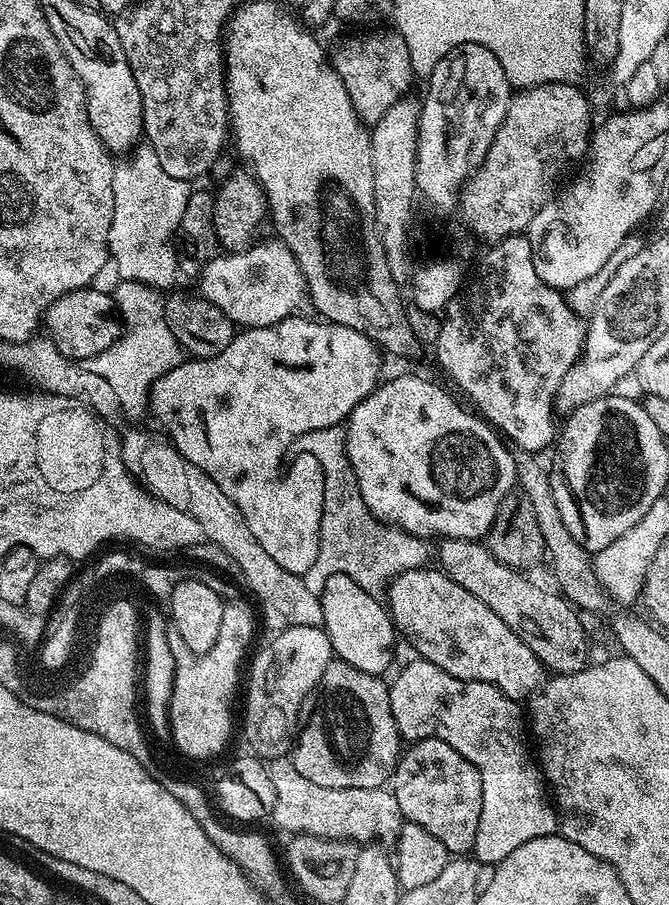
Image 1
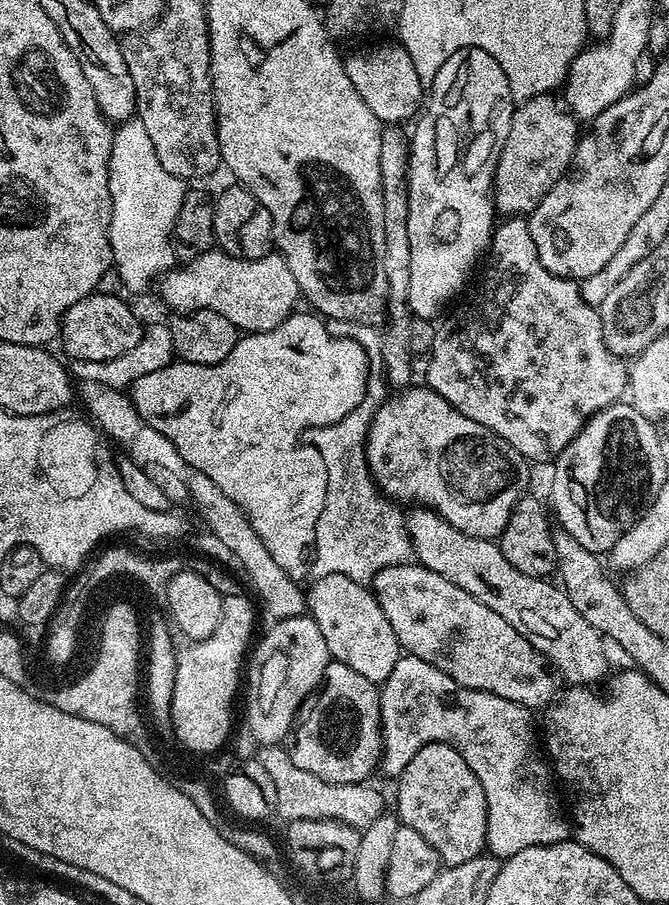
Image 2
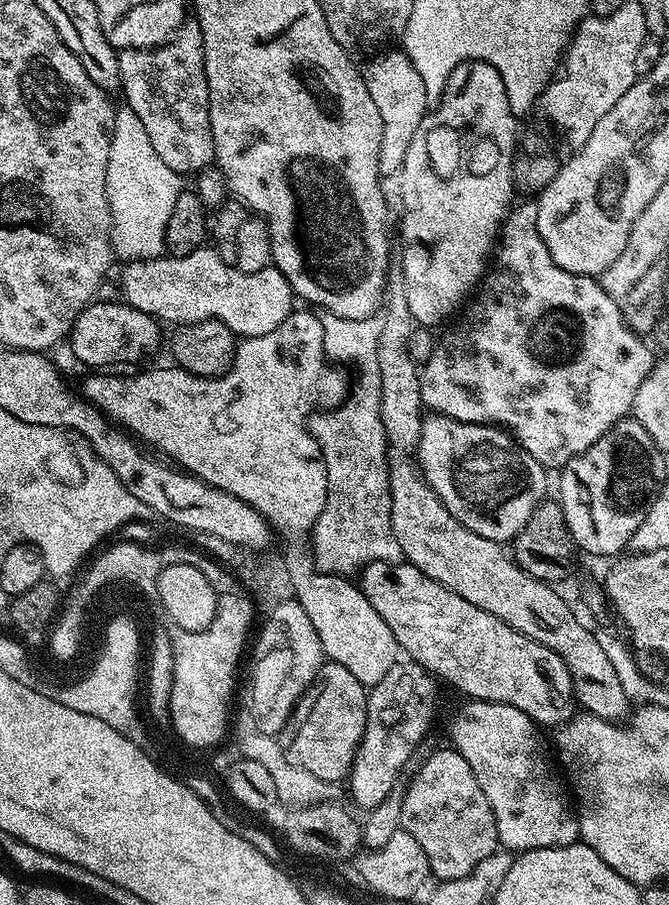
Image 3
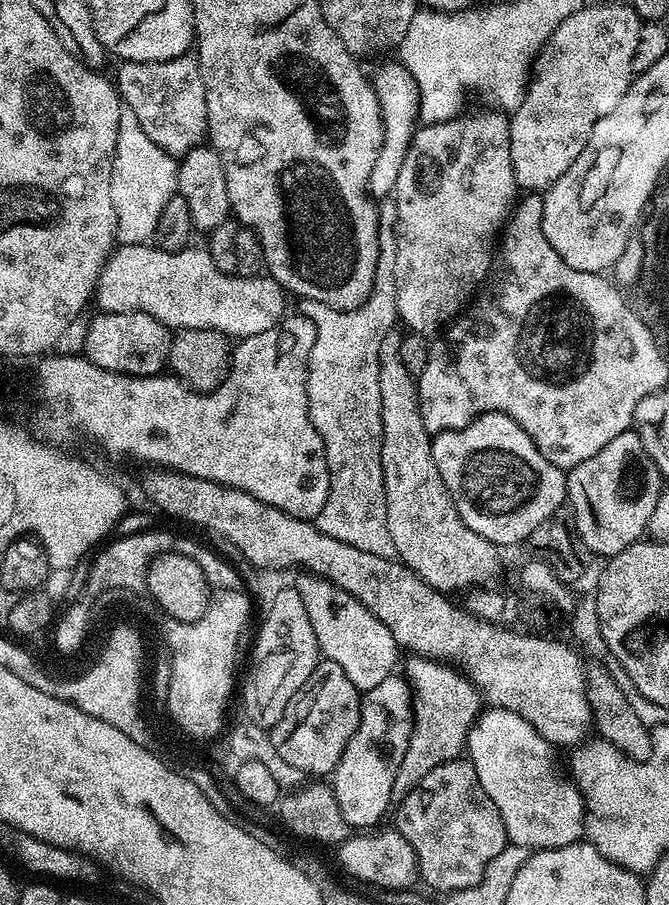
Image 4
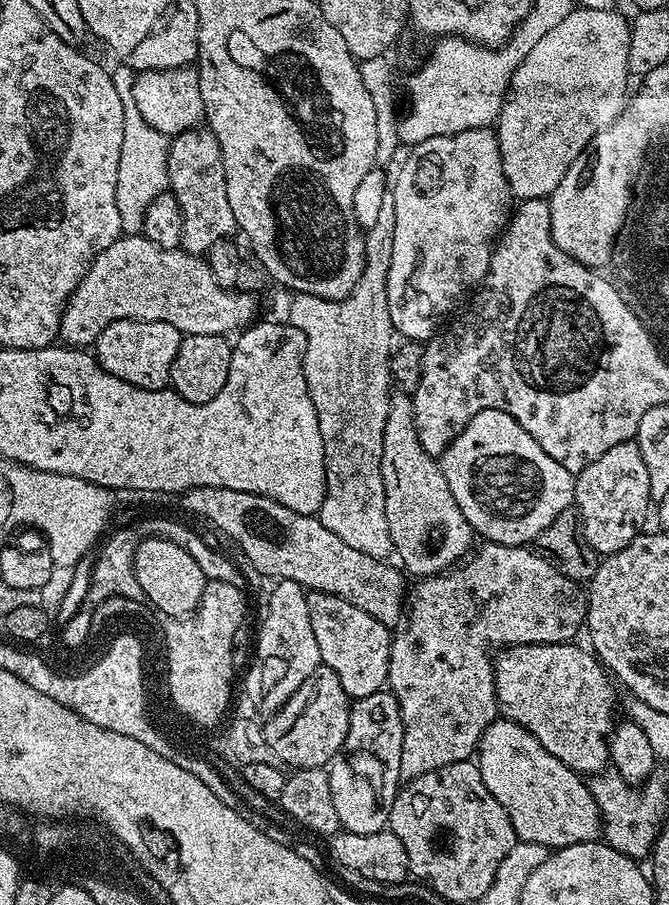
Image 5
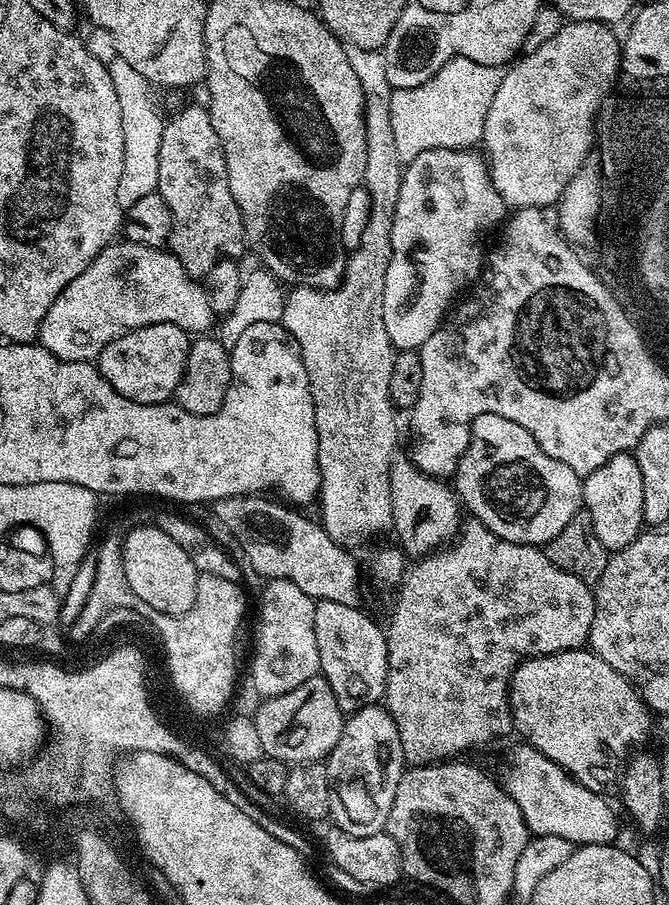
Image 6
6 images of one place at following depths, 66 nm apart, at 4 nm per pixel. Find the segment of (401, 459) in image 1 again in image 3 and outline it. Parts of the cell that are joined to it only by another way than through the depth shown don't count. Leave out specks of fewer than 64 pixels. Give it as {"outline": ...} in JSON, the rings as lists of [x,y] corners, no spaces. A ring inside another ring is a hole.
{"outline":[[[428,414],[423,419],[420,441],[416,447],[416,462],[420,465],[421,472],[424,473],[426,483],[432,487],[434,494],[438,494],[442,506],[446,506],[446,510],[450,510],[450,514],[454,514],[454,518],[458,518],[458,522],[462,522],[462,526],[466,526],[466,530],[474,530],[474,534],[482,534],[482,538],[490,538],[497,542],[515,541],[517,534],[522,530],[522,526],[526,526],[526,522],[530,522],[530,514],[534,514],[534,510],[538,505],[544,503],[549,495],[549,473],[546,469],[534,458],[530,458],[530,454],[526,454],[526,450],[512,435],[507,431],[501,430],[499,427],[486,424],[467,424],[466,422],[458,422],[454,418],[439,414]]]}

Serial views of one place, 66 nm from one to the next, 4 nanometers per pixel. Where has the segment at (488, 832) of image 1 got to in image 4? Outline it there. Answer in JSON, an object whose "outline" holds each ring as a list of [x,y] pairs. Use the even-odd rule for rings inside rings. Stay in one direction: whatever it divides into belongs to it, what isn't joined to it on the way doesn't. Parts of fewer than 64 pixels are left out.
{"outline":[[[393,674],[382,678],[382,682],[378,682],[378,686],[374,686],[370,691],[363,693],[360,702],[360,721],[358,722],[358,730],[354,730],[354,738],[350,738],[350,742],[346,742],[346,750],[342,752],[342,758],[338,762],[335,772],[330,777],[330,787],[332,792],[338,798],[338,806],[342,806],[342,814],[348,822],[349,829],[352,830],[372,830],[377,827],[376,824],[384,816],[384,811],[389,811],[392,799],[390,798],[390,790],[394,786],[394,778],[398,775],[398,766],[402,766],[402,754],[406,754],[406,746],[410,742],[410,734],[412,733],[412,687],[408,685],[407,679],[403,675]],[[488,706],[481,711],[480,717],[474,722],[474,726],[468,735],[466,756],[467,759],[471,760],[474,770],[478,774],[478,782],[482,782],[482,790],[486,790],[486,794],[490,794],[490,802],[494,802],[494,806],[498,806],[498,814],[502,814],[502,826],[506,826],[509,844],[517,844],[529,850],[561,848],[577,843],[585,835],[584,799],[580,797],[580,792],[576,789],[576,785],[572,783],[569,773],[565,769],[564,772],[560,769],[560,764],[556,761],[556,755],[558,755],[557,749],[548,744],[546,738],[542,738],[542,734],[538,734],[538,730],[534,730],[534,726],[530,726],[530,722],[526,722],[526,718],[522,718],[522,714],[514,714],[514,710],[502,710],[501,708]]]}

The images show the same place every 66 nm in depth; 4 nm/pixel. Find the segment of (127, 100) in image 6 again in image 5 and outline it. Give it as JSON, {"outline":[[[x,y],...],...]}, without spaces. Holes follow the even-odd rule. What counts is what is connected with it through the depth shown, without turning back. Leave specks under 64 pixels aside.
{"outline":[[[123,66],[117,67],[112,72],[112,81],[118,90],[118,98],[124,103],[124,125],[122,126],[122,158],[118,158],[118,190],[116,201],[118,202],[118,214],[122,218],[121,233],[136,234],[143,229],[146,206],[158,198],[168,188],[168,145],[169,137],[154,130],[138,114],[138,106],[134,106],[134,94],[132,93],[132,81],[134,73],[132,69]]]}

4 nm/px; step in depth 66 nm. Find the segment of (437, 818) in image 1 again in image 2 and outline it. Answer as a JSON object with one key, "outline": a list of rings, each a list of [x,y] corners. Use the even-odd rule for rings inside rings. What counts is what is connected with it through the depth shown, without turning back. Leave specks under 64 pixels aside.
{"outline":[[[427,744],[406,762],[406,770],[395,781],[396,784],[396,808],[395,815],[403,827],[410,830],[418,830],[430,846],[440,855],[441,865],[451,866],[470,862],[470,858],[481,855],[486,848],[486,826],[488,825],[488,811],[486,810],[486,794],[482,794],[482,782],[466,766],[466,758],[458,754],[448,744]]]}

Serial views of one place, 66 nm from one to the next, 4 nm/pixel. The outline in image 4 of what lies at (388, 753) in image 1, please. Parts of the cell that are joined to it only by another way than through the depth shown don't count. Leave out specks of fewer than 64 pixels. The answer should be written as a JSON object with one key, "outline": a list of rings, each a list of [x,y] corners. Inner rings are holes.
{"outline":[[[321,659],[312,672],[312,680],[315,681],[311,685],[312,697],[300,721],[278,745],[283,761],[296,766],[309,777],[328,778],[335,772],[342,752],[346,750],[346,742],[350,742],[350,738],[354,738],[354,730],[358,730],[362,693],[354,686],[354,682],[350,682],[350,678],[346,678],[338,662]]]}

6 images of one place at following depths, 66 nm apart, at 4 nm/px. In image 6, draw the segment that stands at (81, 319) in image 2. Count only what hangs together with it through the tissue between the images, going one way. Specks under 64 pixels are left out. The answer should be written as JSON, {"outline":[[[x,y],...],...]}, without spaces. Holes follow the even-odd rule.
{"outline":[[[173,324],[134,328],[104,347],[98,357],[98,367],[102,378],[106,378],[122,398],[143,404],[167,404],[175,397],[176,388],[184,376],[189,343],[189,333]]]}

